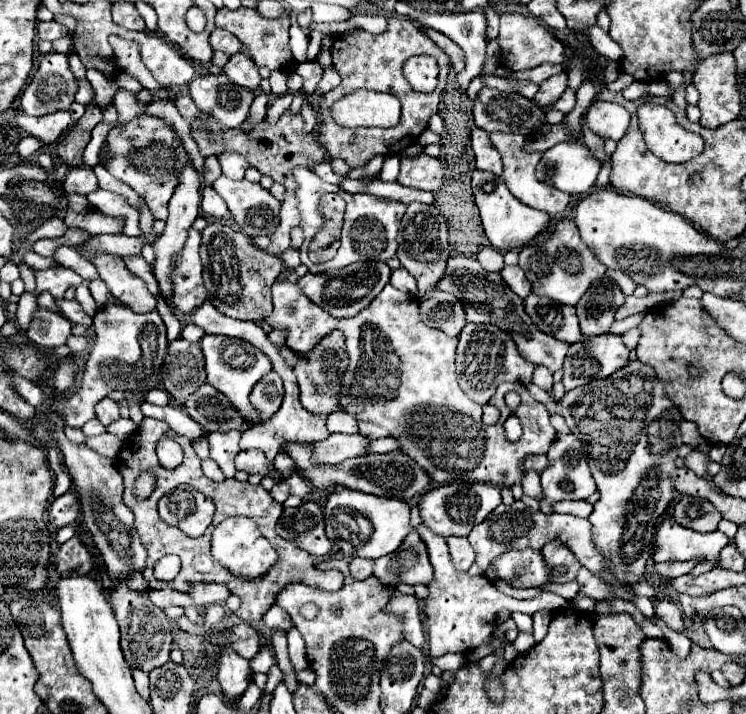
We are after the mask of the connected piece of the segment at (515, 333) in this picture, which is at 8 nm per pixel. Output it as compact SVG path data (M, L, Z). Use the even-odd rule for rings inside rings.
M467 256L449 258L447 268L445 268L445 278L441 278L441 282L437 282L437 288L443 290L443 292L455 294L463 302L467 322L495 324L501 330L505 330L507 334L511 334L511 338L517 344L517 350L521 350L521 356L529 358L529 362L533 362L535 366L537 364L547 366L551 372L555 372L563 366L563 360L565 360L565 354L567 354L569 346L565 342L537 330L533 326L531 318L527 316L525 308L523 308L523 300L515 292L509 290L509 286L501 278L501 274L487 272L477 262L477 258L467 258Z

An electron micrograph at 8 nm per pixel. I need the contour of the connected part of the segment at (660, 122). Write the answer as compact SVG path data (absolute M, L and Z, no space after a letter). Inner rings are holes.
M645 102L645 104L639 106L637 116L639 116L639 126L641 126L643 140L645 140L647 148L655 156L659 156L661 160L665 160L665 162L685 162L685 160L691 160L691 158L699 156L703 151L703 144L705 144L703 138L699 134L693 134L693 132L685 130L675 120L675 114L667 106Z

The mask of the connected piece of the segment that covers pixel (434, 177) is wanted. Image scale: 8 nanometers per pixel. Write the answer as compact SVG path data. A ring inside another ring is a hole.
M427 154L401 156L401 172L397 182L409 188L435 192L441 188L445 178L445 164L439 158Z

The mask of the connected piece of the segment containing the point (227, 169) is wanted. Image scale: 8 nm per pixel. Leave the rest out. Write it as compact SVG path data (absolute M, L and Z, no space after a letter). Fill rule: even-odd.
M223 152L219 156L219 162L223 168L223 174L227 178L233 178L233 180L241 180L245 176L245 170L249 168L249 162L243 156L231 154L231 152Z

